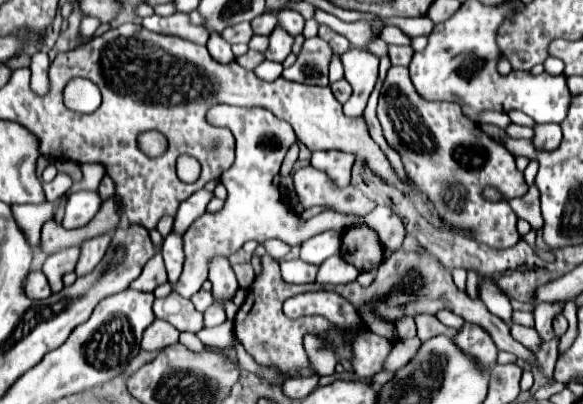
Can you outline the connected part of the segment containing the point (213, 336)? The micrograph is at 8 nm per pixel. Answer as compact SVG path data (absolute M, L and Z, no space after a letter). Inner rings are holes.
M227 320L225 324L221 326L213 326L213 328L205 328L199 332L199 338L205 346L209 348L219 348L219 350L225 350L225 348L233 348L231 344L231 334L233 334L233 324Z

